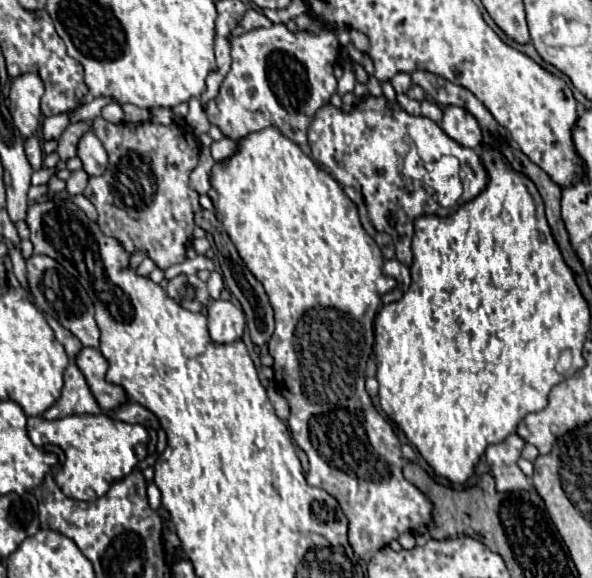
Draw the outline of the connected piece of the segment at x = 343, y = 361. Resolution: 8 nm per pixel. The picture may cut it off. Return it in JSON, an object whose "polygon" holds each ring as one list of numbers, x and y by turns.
{"polygon":[[265,128,261,132,249,134,247,138,241,138,239,140,239,152,229,162,225,162,223,166,221,164,213,166,211,184,219,192,217,210,221,214,221,224,225,228,225,232,229,234,229,238,233,240,239,256,243,258,243,262,247,264,251,274,263,284,263,288,269,296,269,302,273,306,273,312,275,312,275,332,269,340,269,354,275,358,275,364,273,364,275,386,281,392,281,396,289,402,289,408,291,408,291,414,289,414,289,420,287,420,291,436,297,442,297,446,303,448,303,452,309,458,307,484,323,488,333,498,337,498,337,502,345,510,345,516,349,518,349,542,351,542,355,554,363,560,369,560,377,550,387,546,391,540,399,538,399,534,411,532,417,526,427,524,429,518,431,518,431,508,433,508,431,502,411,482,407,482,403,478,403,472,401,472,403,458,401,458,399,438,393,434,391,424,373,408,371,398,365,392,365,364,367,364,367,358,371,356,371,348,373,348,373,320,379,312,381,296,395,288,395,280,387,278,383,274,383,270,381,270,381,266,383,266,381,250,375,244,375,240,363,230,363,226,359,222,359,216,357,216,357,208,345,196,343,188,327,172,319,170,315,166,315,162,295,142,287,140,277,128]]}

